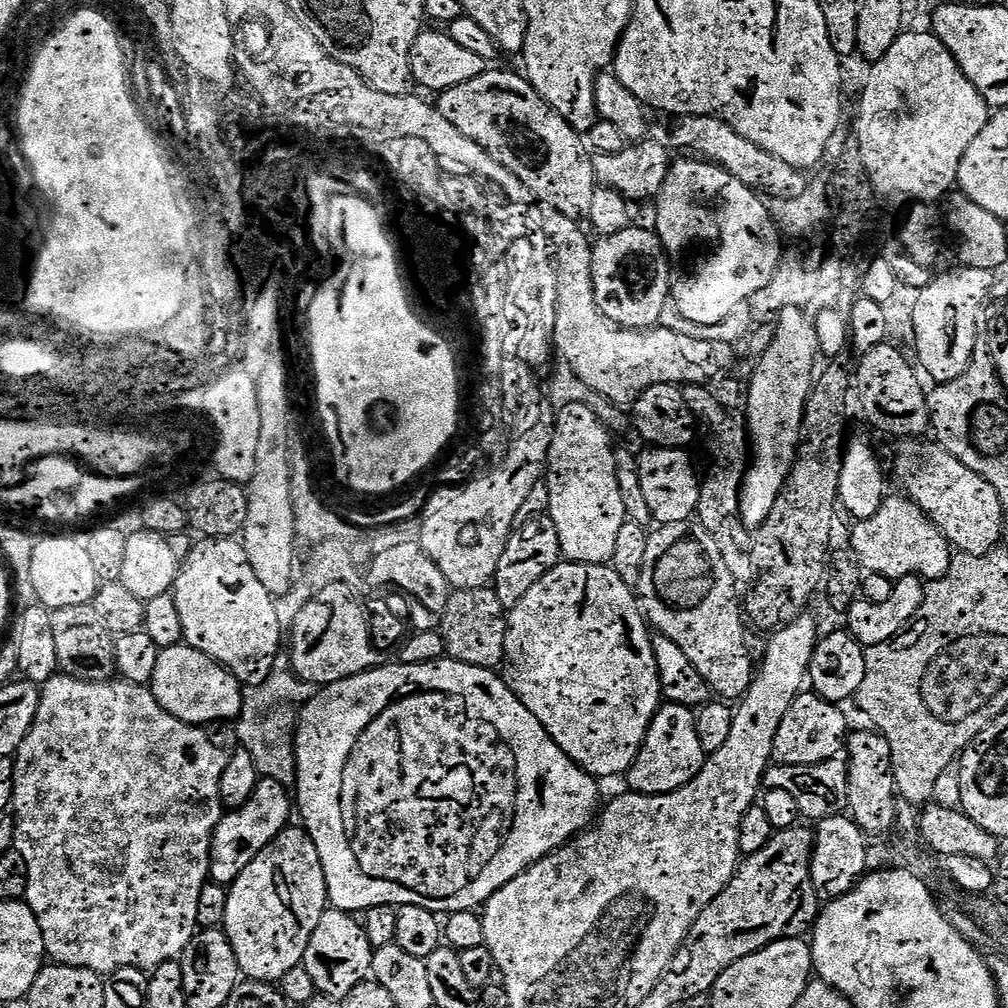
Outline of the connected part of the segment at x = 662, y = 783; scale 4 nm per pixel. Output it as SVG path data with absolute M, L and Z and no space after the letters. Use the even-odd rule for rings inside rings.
M661 703L638 750L638 758L634 758L632 767L626 773L627 787L647 796L676 792L700 773L705 759L702 742L698 742L696 712L681 704Z

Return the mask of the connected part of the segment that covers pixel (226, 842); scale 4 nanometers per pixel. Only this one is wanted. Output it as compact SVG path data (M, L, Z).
M261 778L246 806L225 811L221 815L210 850L208 871L211 883L231 886L238 874L242 874L242 870L246 870L246 866L250 866L250 862L254 862L254 858L258 858L258 854L270 846L272 839L289 827L288 800L290 804L289 789L273 780Z

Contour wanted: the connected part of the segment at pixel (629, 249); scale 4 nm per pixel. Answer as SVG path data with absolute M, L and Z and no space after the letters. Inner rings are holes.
M629 226L618 234L599 237L592 244L590 278L596 309L616 327L643 330L663 321L664 307L670 304L674 268L664 243L651 227Z

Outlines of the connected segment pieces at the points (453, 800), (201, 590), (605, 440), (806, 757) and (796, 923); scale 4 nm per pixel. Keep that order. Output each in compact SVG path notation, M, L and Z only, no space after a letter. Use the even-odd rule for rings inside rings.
M449 658L429 664L393 662L385 668L377 666L361 676L351 676L337 684L321 687L300 713L296 730L294 800L300 803L303 827L318 850L331 907L353 914L383 904L422 906L437 914L471 912L487 904L495 892L506 886L506 882L518 878L518 874L531 864L538 863L572 837L579 836L597 819L602 804L597 777L576 765L550 738L542 722L538 722L538 718L518 702L508 688L507 679L495 675L498 674L491 668L479 668Z
M208 538L200 543L204 544L198 545L189 554L188 560L186 556L186 559L181 563L180 572L176 575L176 587L171 591L174 602L178 602L178 614L182 614L183 643L190 645L194 650L202 650L202 654L206 654L210 658L217 660L226 671L234 674L234 678L241 686L257 688L262 682L266 682L266 678L270 678L270 674L276 668L276 660L282 654L282 648L280 648L280 632L282 632L282 626L278 622L277 601L266 590L266 586L262 586L262 582L258 582L258 577L254 575L254 570L250 567L250 558L246 558L246 550L239 539Z
M586 405L565 406L555 413L554 423L556 429L552 435L550 442L550 450L548 451L548 463L546 465L546 479L548 482L548 493L550 494L550 502L548 503L547 515L554 522L554 526L558 530L558 542L560 550L565 561L573 564L608 564L614 554L614 546L618 543L618 530L622 530L626 519L626 507L624 508L624 492L620 489L620 480L616 477L616 452L612 449L612 441L614 436L609 432L608 428L594 414L594 410Z
M811 690L801 692L790 710L786 710L786 718L782 718L782 726L778 726L778 734L770 742L771 759L775 763L790 766L806 766L837 759L845 751L850 735L844 710Z
M808 826L779 829L765 848L758 850L758 854L747 857L737 867L736 873L732 875L732 881L720 891L718 898L714 898L714 902L710 902L710 906L706 906L706 910L698 914L698 922L694 922L684 945L676 951L675 958L662 974L658 986L654 986L654 990L648 995L649 1005L676 1004L676 1006L682 1006L688 999L696 998L700 994L711 993L714 982L718 982L718 978L722 978L724 971L734 962L779 940L795 936L803 937L815 925L822 901L817 896L812 881L814 832L811 827L804 827Z

